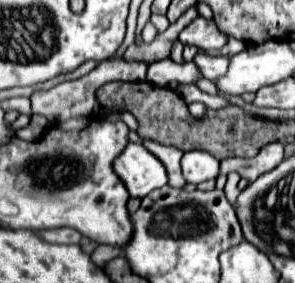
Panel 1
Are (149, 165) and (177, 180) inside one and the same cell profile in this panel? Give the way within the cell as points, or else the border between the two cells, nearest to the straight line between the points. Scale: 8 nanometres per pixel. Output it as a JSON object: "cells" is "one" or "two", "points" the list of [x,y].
{"cells":"two","points":[[144,145],[152,155],[159,158],[167,169],[168,184]]}

